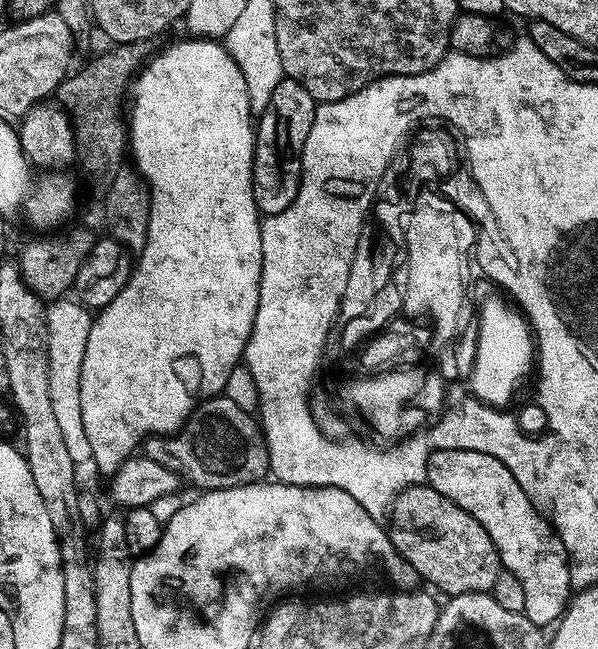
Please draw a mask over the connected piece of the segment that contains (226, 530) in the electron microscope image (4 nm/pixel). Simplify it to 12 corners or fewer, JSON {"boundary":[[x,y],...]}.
{"boundary":[[214,488],[132,568],[260,568],[280,597],[420,575],[340,488]]}

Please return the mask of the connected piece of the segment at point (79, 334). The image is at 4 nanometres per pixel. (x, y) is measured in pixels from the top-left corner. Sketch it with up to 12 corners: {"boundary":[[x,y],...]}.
{"boundary":[[75,298],[46,308],[50,402],[77,466],[91,457],[80,371],[94,316]]}

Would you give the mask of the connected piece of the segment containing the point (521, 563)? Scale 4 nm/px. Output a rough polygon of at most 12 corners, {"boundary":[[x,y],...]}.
{"boundary":[[438,450],[426,483],[490,534],[524,616],[574,592],[560,535],[490,454]]}

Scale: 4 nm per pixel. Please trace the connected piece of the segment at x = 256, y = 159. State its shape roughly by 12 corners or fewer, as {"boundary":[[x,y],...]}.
{"boundary":[[274,86],[255,125],[252,193],[261,217],[294,202],[317,101]]}

